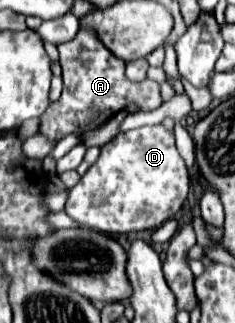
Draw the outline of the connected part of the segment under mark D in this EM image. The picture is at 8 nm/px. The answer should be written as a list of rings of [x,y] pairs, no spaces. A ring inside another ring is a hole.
[[[161,124],[141,126],[119,134],[115,142],[101,148],[99,160],[69,192],[65,212],[73,220],[105,234],[159,228],[183,208],[189,186],[189,170],[175,148],[173,134]]]

